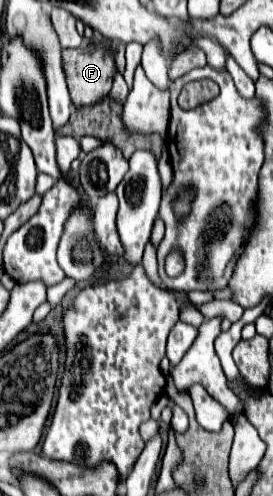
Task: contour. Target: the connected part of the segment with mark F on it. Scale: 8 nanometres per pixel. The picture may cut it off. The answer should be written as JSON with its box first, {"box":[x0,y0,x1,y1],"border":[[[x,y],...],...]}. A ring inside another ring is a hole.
{"box":[62,44,116,108],"border":[[[82,44],[74,50],[64,48],[62,50],[62,64],[64,64],[64,74],[66,74],[66,84],[68,84],[68,92],[72,98],[72,104],[76,108],[82,106],[94,106],[98,104],[112,88],[112,76],[116,72],[116,64],[112,60],[112,56],[96,44]]]}

